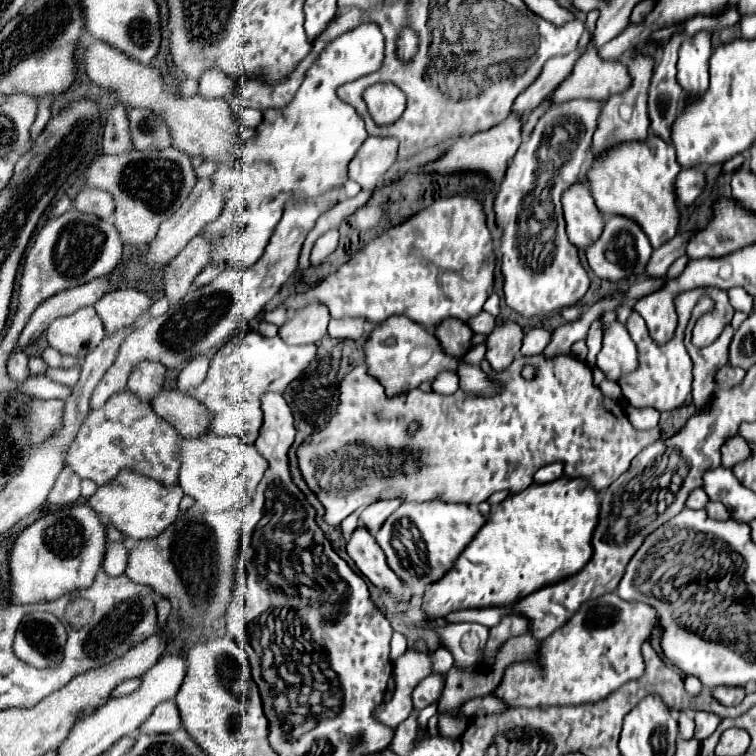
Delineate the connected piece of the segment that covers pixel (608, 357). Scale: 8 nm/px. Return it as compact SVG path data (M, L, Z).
M613 322L603 336L603 348L597 356L597 366L605 372L609 380L619 380L625 374L637 370L637 346L631 340L627 328L619 322Z

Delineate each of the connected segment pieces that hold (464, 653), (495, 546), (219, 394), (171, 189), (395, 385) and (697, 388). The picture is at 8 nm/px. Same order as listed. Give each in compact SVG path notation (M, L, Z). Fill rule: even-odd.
M461 622L461 624L447 624L437 628L441 642L449 648L455 656L457 666L473 666L485 648L489 628L483 624Z
M561 476L547 484L533 484L491 506L489 520L451 570L427 586L423 594L425 618L441 622L445 614L465 608L511 606L541 586L577 574L593 554L591 536L593 526L597 526L597 502L599 494L585 480Z
M247 330L243 334L233 336L227 344L223 344L215 356L211 358L207 378L195 390L189 392L195 400L207 406L213 414L211 432L217 436L237 436L245 444L255 444L259 436L259 428L263 424L261 398L267 392L283 394L285 388L297 380L311 362L317 360L317 344L289 346L279 336L275 338L259 338L259 330ZM211 366L221 368L221 372L213 372ZM257 368L271 368L271 372L255 372Z
M177 148L133 150L119 156L101 156L87 172L87 186L97 186L113 194L113 224L119 230L123 244L137 250L143 250L155 238L159 224L181 206L195 182L197 178L189 154Z
M393 316L389 322L381 322L381 326L369 334L369 342L365 342L365 358L369 372L385 386L389 398L399 392L409 392L421 382L433 382L439 372L457 372L461 364L459 358L445 354L433 332L427 332L423 326L403 316Z
M701 298L701 302L697 302L693 316L689 320L689 326L685 330L685 346L689 350L689 356L695 364L693 370L693 404L697 406L705 406L705 402L713 396L713 390L717 390L715 384L715 372L727 364L727 350L729 350L729 342L733 338L733 326L727 324L725 330L721 332L721 336L703 348L697 348L691 344L691 330L695 326L695 320L699 316L703 316L705 312L709 312L713 308L713 302L709 298Z

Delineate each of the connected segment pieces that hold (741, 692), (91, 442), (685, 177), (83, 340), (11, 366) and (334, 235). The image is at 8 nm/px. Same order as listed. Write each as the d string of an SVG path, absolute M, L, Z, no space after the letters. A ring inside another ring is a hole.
M715 686L713 696L723 706L737 706L745 698L745 688L741 688L741 686Z
M133 394L113 396L101 410L91 410L85 426L81 426L73 446L67 454L67 464L97 486L109 484L121 470L133 470L153 478L165 486L175 486L181 460L179 460L179 432L165 420L157 418L151 406L133 398Z
M703 166L683 168L681 176L677 176L677 200L681 202L681 206L693 204L695 198L703 192L703 188L705 188Z
M93 306L79 308L75 314L61 316L47 328L47 342L61 354L71 354L75 358L85 358L97 344L105 338L103 322ZM67 350L87 350L87 352L67 352Z
M14 352L7 361L7 372L15 382L23 382L27 380L31 374L27 370L27 360L29 356L25 352Z
M329 230L329 232L321 234L321 238L317 238L317 242L313 246L313 252L311 252L311 265L323 264L329 258L329 254L335 252L337 244L339 244L339 232L337 230Z

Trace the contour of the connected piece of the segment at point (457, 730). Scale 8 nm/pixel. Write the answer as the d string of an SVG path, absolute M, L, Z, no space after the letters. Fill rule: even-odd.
M439 715L438 730L441 736L460 737L467 729L468 719L464 716L459 718L451 715Z

